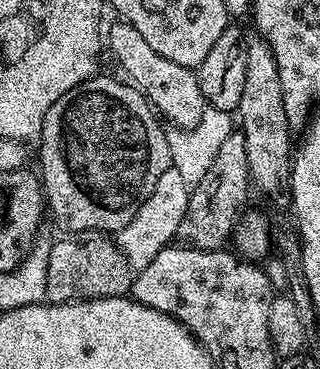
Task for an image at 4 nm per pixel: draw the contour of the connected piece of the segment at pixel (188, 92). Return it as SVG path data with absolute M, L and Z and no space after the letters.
M117 22L108 27L108 51L122 66L121 74L145 95L147 103L167 124L187 129L200 125L207 106L204 93L200 93L197 74L191 68L176 65L176 61L168 61L168 57L160 57L131 23Z

